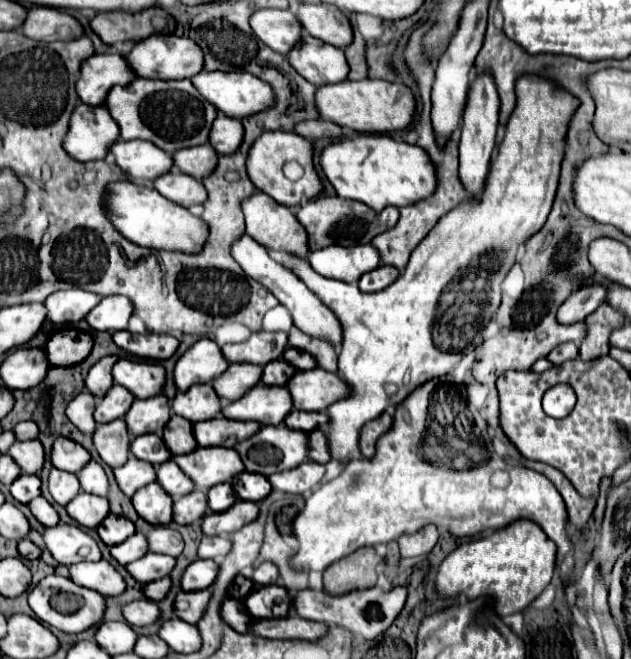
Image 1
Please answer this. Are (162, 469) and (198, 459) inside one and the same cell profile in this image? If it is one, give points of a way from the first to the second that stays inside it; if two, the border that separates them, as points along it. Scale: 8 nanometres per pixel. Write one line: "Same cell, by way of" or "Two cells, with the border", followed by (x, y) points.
Two cells, with the border (173, 459), (177, 463), (177, 466), (180, 466), (181, 470), (187, 476), (189, 476), (189, 478), (195, 483), (196, 489)

